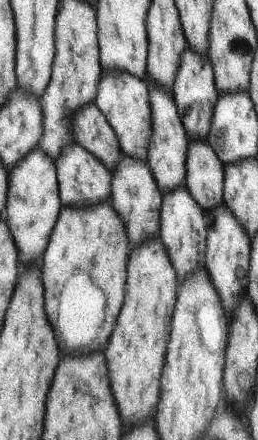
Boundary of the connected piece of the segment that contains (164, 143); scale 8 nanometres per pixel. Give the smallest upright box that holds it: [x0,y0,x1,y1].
[143,73,188,193]

